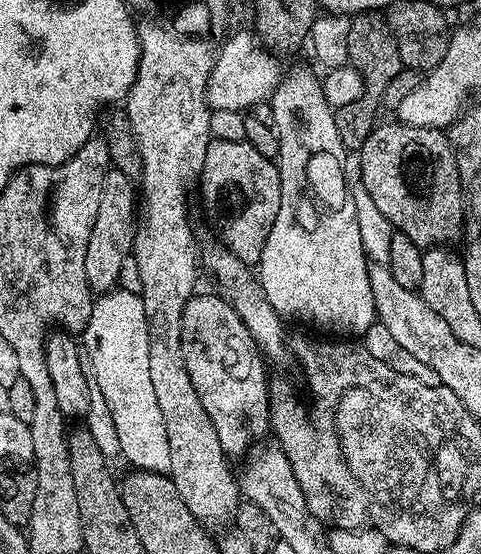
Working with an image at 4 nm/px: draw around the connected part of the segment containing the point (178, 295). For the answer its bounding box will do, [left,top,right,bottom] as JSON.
[125,24,241,530]

